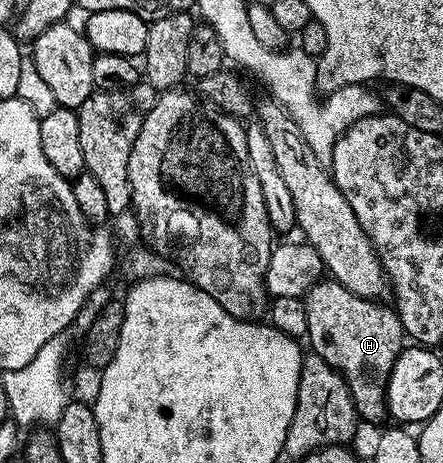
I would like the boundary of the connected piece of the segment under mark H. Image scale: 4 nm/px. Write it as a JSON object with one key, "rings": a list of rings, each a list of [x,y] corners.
{"rings":[[[321,279],[303,297],[305,316],[309,319],[309,331],[306,340],[311,341],[310,352],[325,359],[340,373],[353,395],[355,410],[364,422],[379,421],[388,416],[387,412],[387,380],[391,374],[393,363],[405,348],[403,324],[398,313],[390,304],[379,305],[378,300],[370,297],[353,295],[341,283],[330,279]]]}

